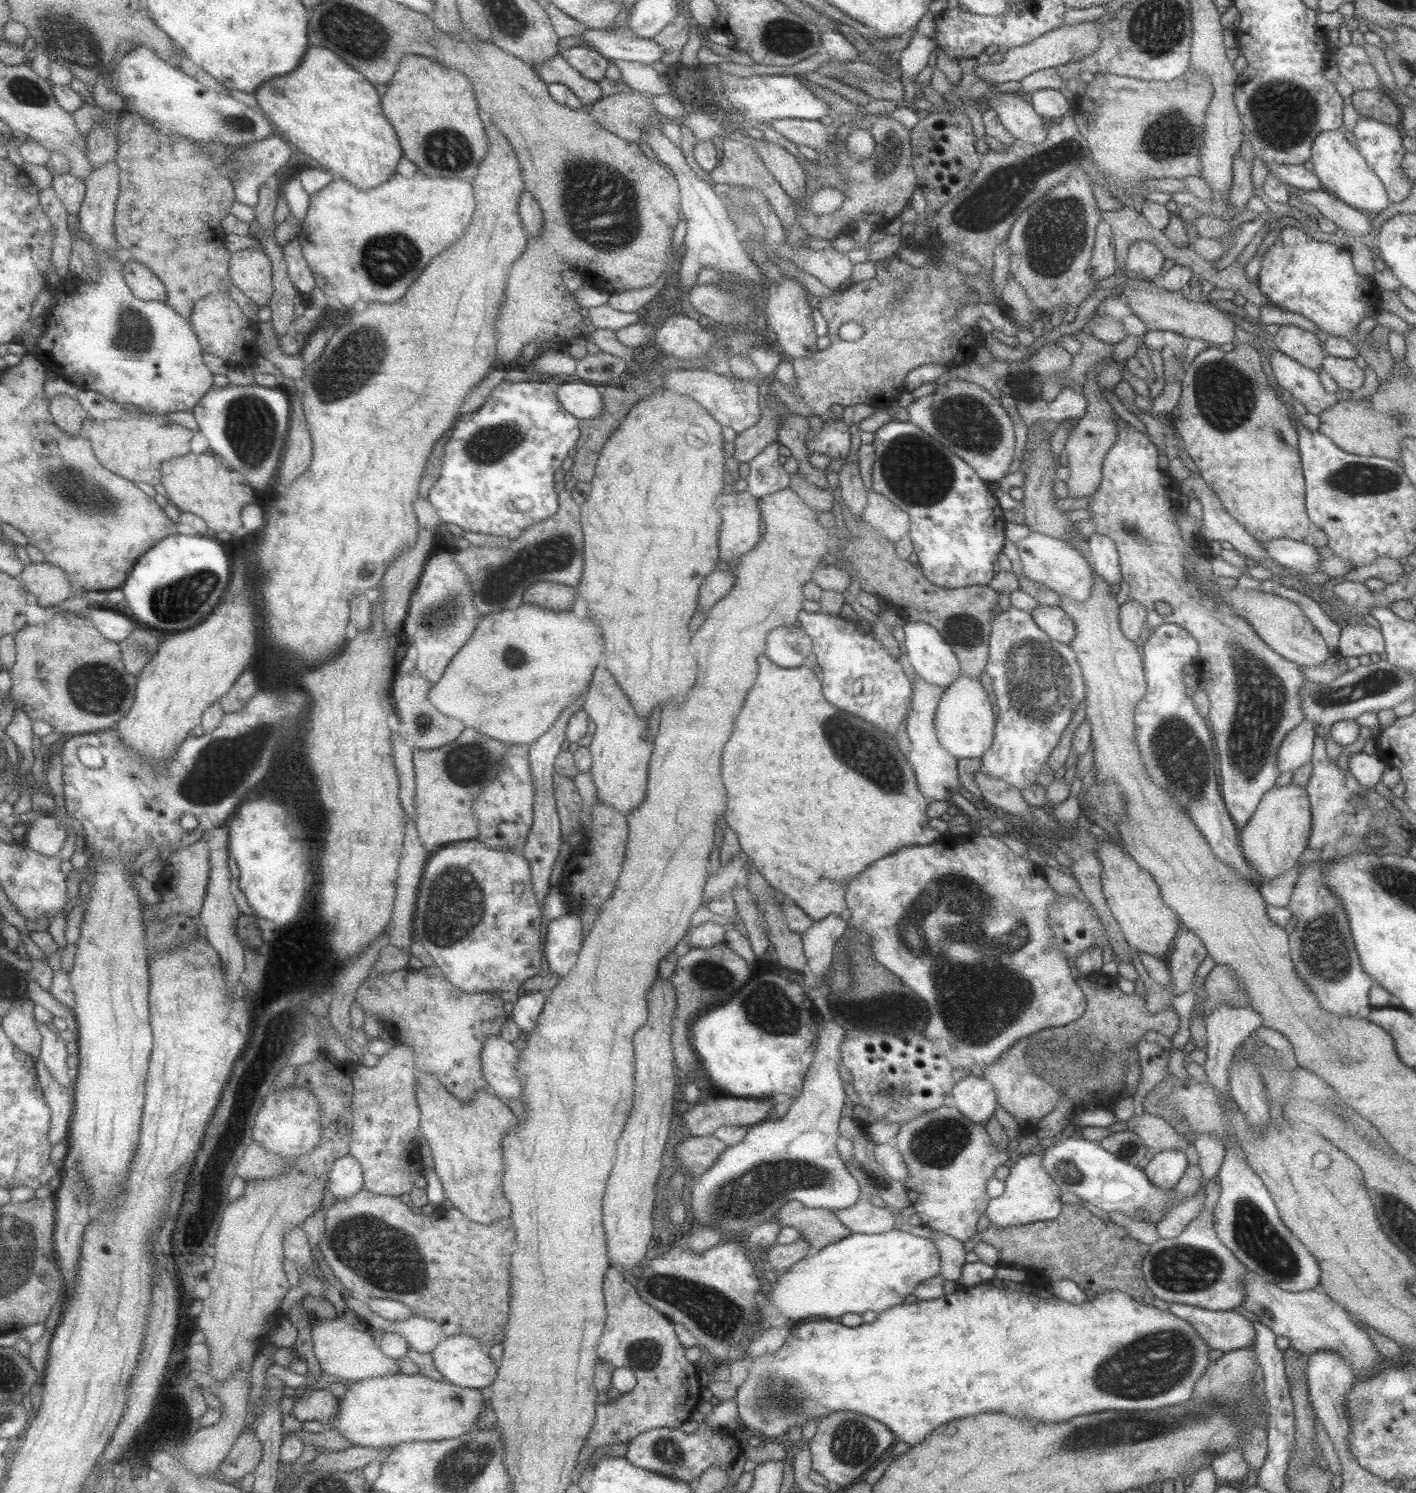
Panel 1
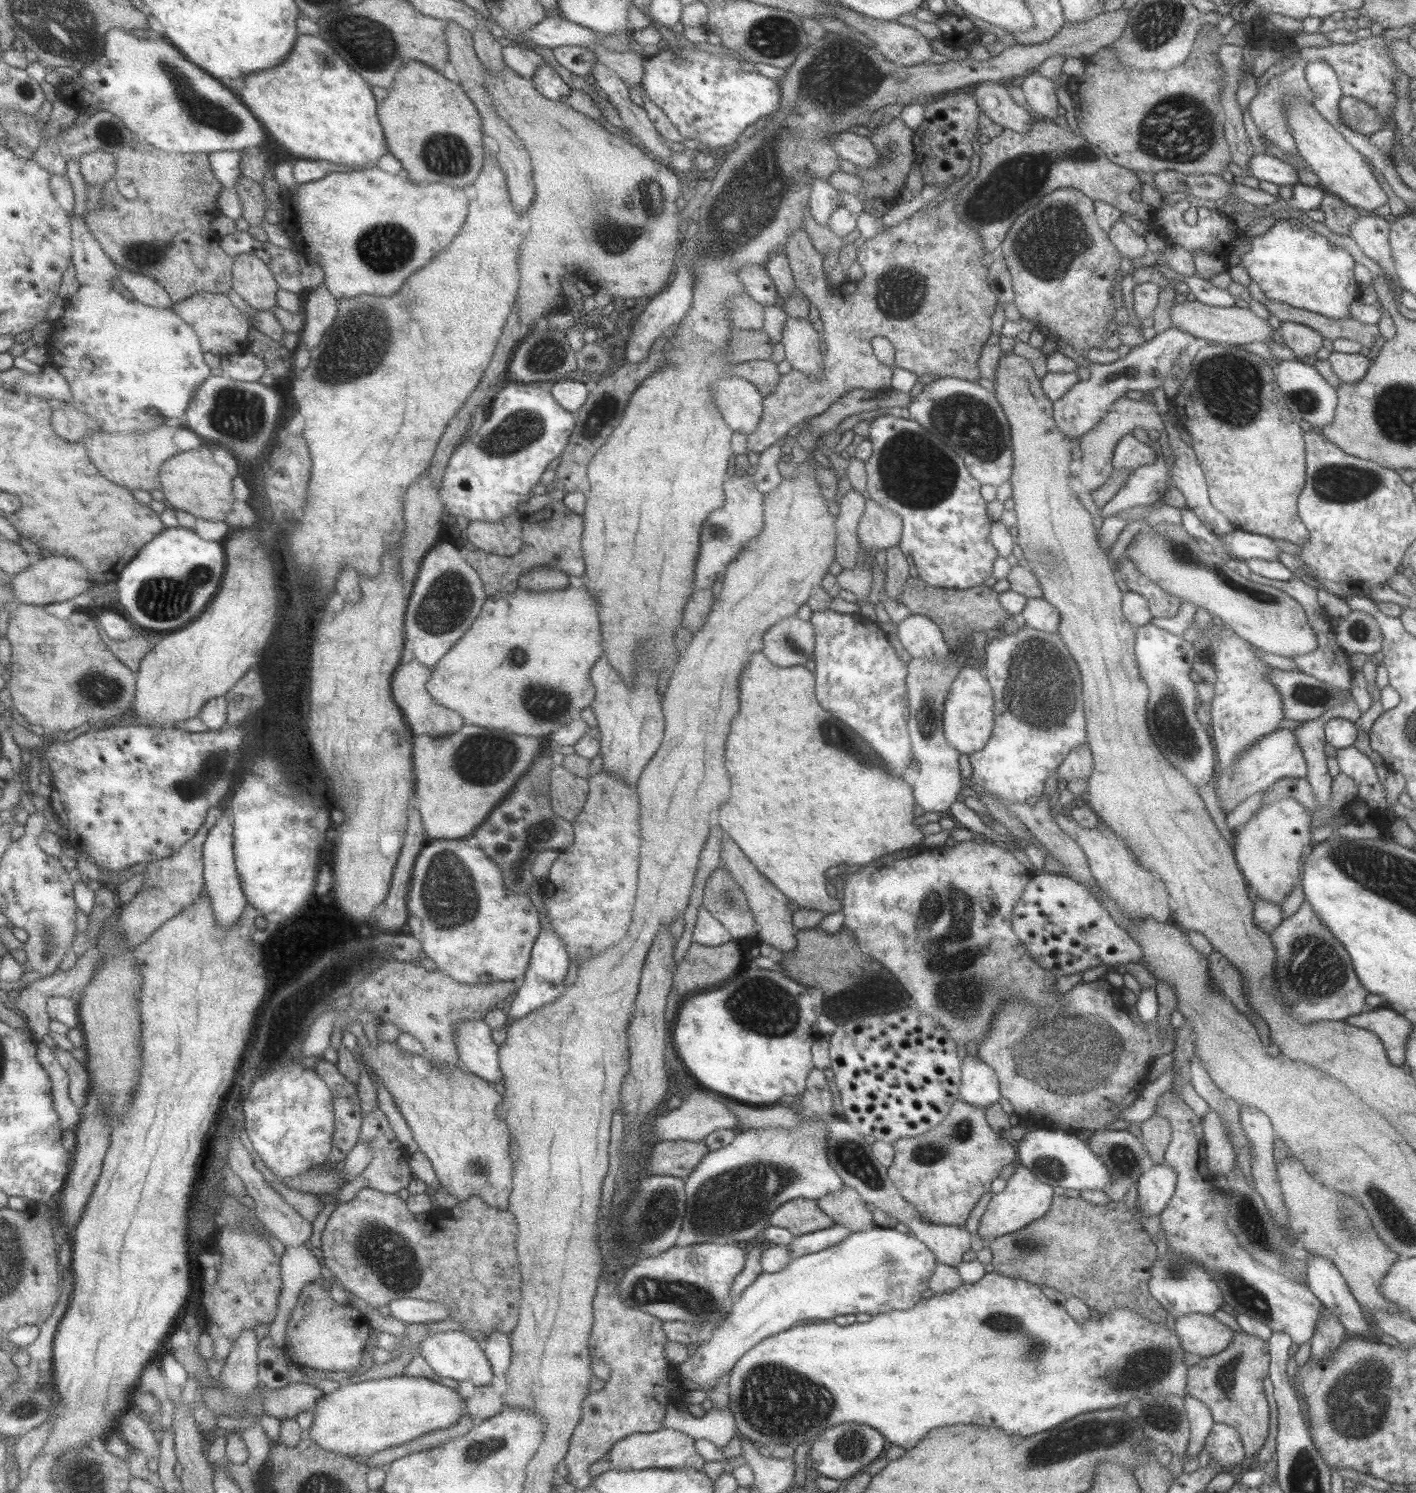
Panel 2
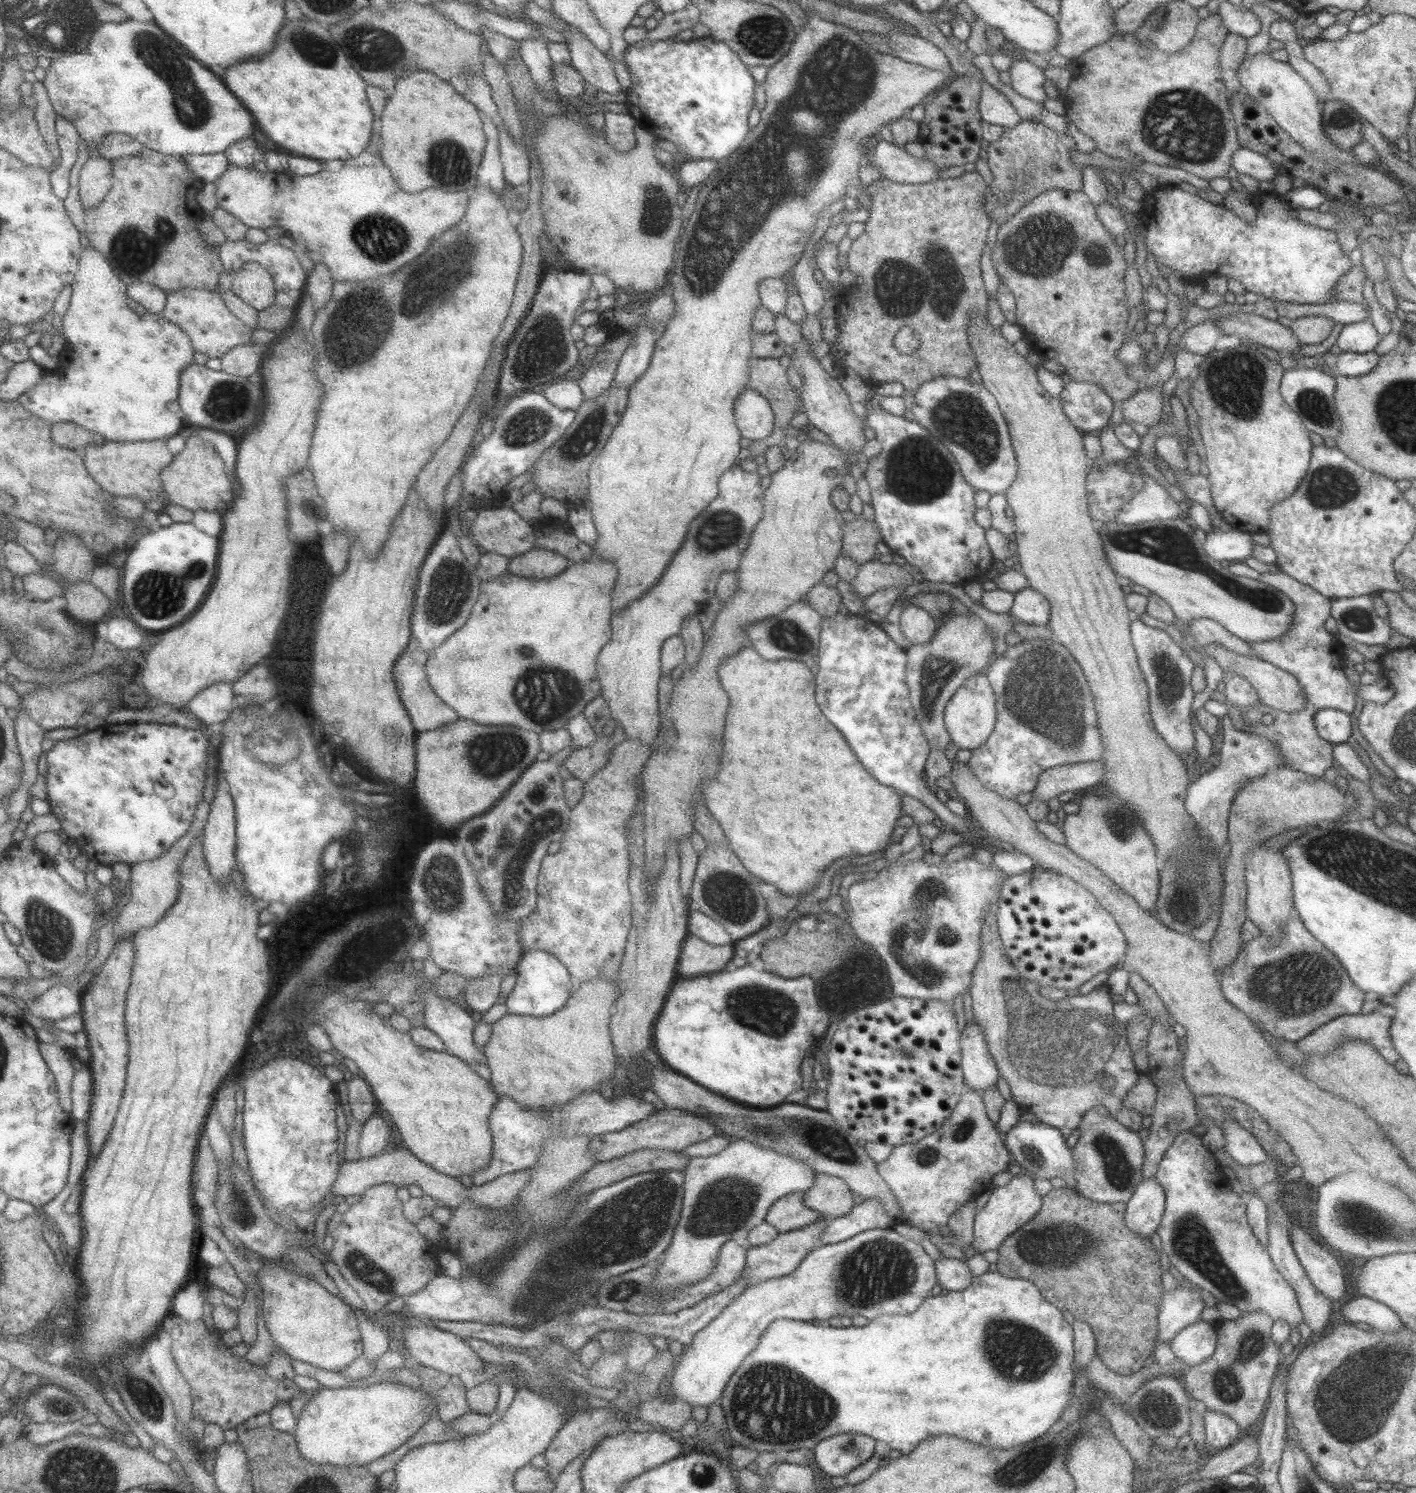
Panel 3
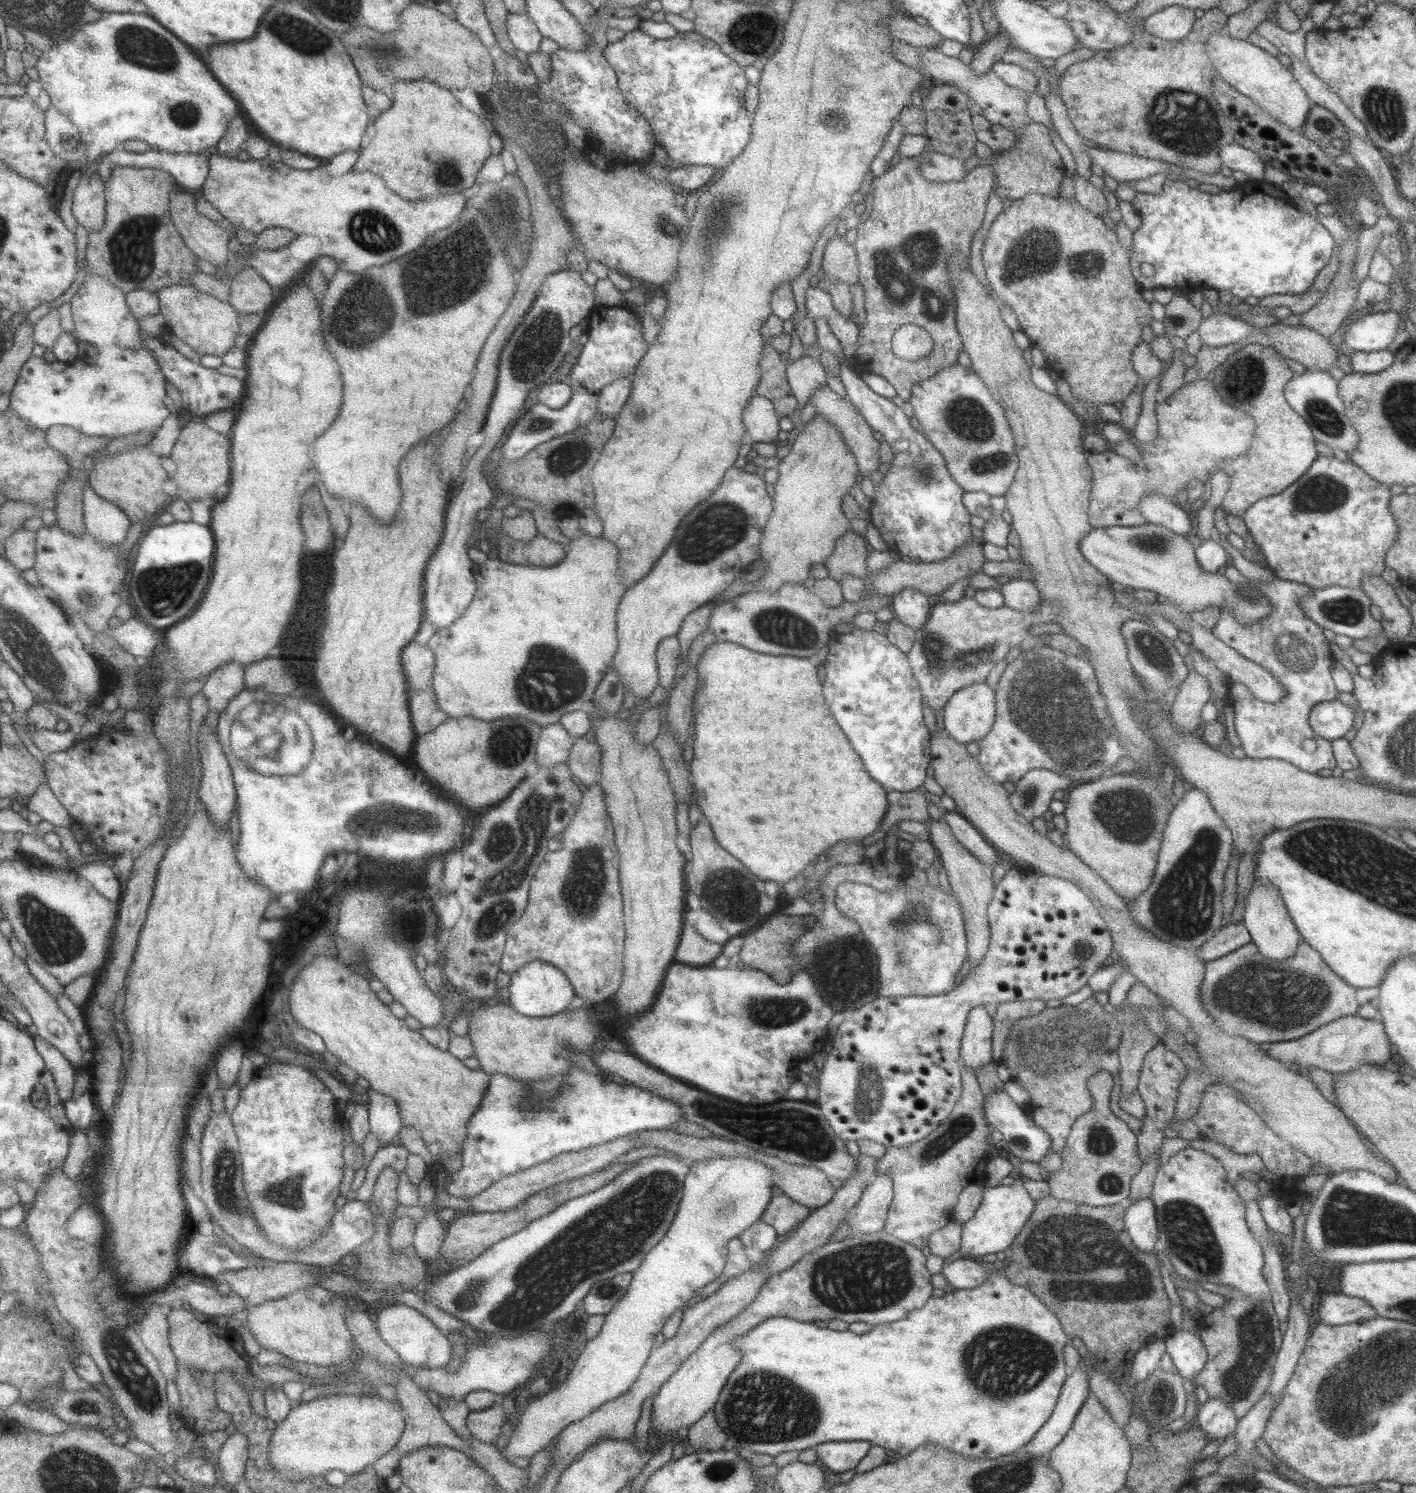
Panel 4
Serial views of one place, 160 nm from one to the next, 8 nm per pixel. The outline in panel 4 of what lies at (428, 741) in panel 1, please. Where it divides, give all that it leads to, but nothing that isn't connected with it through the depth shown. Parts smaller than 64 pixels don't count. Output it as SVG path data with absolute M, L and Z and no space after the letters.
M412 640L403 647L401 662L408 688L408 709L415 734L431 732L447 720L443 712L435 708L429 678L433 672L433 652L427 646Z

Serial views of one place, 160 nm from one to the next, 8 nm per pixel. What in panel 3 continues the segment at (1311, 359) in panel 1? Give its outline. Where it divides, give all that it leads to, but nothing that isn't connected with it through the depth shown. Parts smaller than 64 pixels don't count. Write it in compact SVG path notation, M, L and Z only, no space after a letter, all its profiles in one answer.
M1323 315L1302 316L1295 320L1287 320L1287 318L1278 316L1276 321L1289 329L1300 344L1319 344L1319 342L1323 342L1329 336L1331 327L1335 323Z

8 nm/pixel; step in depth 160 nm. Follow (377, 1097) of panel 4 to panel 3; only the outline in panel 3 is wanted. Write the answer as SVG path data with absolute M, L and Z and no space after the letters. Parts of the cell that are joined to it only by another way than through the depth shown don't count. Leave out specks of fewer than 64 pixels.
M384 1115L370 1117L362 1124L358 1139L360 1158L369 1158L383 1153L391 1143L390 1122Z

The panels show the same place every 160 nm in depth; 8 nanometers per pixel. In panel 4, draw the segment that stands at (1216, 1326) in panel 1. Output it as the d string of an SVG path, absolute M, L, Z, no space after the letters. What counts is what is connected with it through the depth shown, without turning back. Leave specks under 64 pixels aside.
M1170 1331L1165 1337L1164 1345L1176 1374L1184 1380L1193 1380L1207 1360L1205 1347L1195 1333Z

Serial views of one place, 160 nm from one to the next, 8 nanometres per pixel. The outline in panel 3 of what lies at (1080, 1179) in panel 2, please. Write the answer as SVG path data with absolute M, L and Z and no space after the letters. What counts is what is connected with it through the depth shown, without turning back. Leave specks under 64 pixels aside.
M1017 1121L1007 1132L1004 1132L1002 1141L1010 1152L1013 1163L1019 1164L1026 1174L1033 1178L1049 1180L1060 1177L1062 1172L1074 1173L1071 1151L1065 1145L1065 1138L1060 1130L1048 1124L1033 1124Z

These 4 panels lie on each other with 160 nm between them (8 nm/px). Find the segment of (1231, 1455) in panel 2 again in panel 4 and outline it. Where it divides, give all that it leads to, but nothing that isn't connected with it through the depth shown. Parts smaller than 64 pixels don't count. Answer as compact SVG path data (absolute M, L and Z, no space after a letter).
M1208 1398L1204 1404L1196 1409L1197 1427L1201 1429L1210 1440L1223 1440L1227 1435L1233 1434L1236 1429L1237 1417L1233 1409L1228 1407L1221 1399Z

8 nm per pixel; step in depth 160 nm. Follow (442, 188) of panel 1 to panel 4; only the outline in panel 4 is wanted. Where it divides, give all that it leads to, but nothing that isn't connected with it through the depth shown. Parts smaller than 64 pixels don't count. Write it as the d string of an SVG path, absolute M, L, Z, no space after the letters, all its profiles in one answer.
M217 147L202 152L210 160L209 178L205 181L201 192L203 197L212 203L218 212L233 224L233 228L245 229L259 234L271 227L291 229L298 235L315 235L320 240L320 254L329 255L337 262L337 268L349 272L365 271L369 266L383 264L395 256L407 254L421 246L425 238L429 238L435 230L447 228L455 222L463 210L461 194L445 194L435 200L419 200L407 202L395 196L385 188L383 180L373 176L371 172L351 172L343 176L329 178L325 170L299 170L281 161L264 159L239 160L217 152Z

